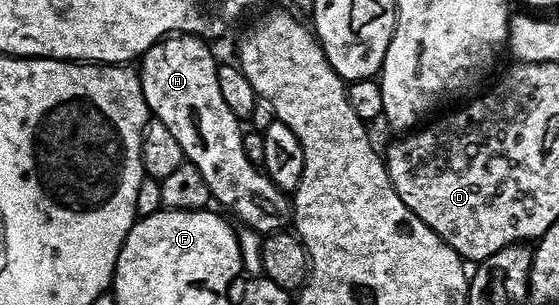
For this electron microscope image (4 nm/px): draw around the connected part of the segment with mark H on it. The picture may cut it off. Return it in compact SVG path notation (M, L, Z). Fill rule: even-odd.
M173 34L148 48L137 68L144 101L151 116L180 141L185 162L200 169L219 208L227 207L235 220L250 226L251 232L281 231L292 219L291 196L279 189L259 164L248 161L242 140L244 127L220 94L220 63L214 60L210 47L199 36Z

